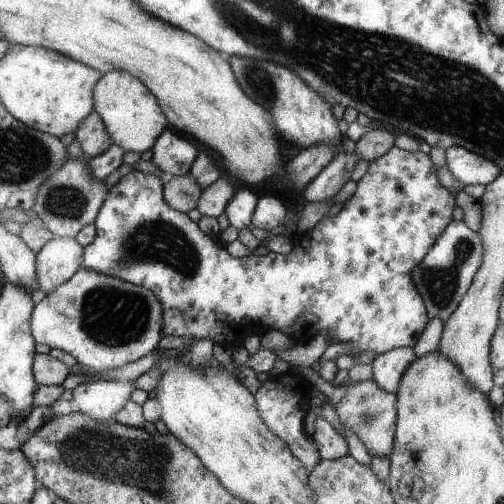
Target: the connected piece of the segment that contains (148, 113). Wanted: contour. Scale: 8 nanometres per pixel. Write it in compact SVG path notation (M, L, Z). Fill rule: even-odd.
M114 69L104 73L93 90L93 99L96 101L95 111L101 116L108 129L109 136L114 144L123 148L125 152L146 152L156 146L157 140L166 128L166 117L157 97L149 91L149 87L138 77Z

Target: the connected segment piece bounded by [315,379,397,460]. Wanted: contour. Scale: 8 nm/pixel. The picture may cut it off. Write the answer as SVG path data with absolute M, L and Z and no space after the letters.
M372 379L351 385L334 387L326 382L322 386L315 386L325 396L330 396L330 401L336 410L341 424L346 424L372 457L390 458L394 443L396 442L397 426L397 394L382 390Z

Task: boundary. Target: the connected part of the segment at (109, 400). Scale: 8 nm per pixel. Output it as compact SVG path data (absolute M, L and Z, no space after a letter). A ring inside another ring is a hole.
M86 381L73 389L72 406L74 411L105 421L124 408L135 389L135 381Z

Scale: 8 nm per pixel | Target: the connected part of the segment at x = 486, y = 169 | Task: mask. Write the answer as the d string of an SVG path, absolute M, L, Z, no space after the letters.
M452 144L446 148L446 164L452 174L468 184L486 186L501 173L500 165L493 160Z

